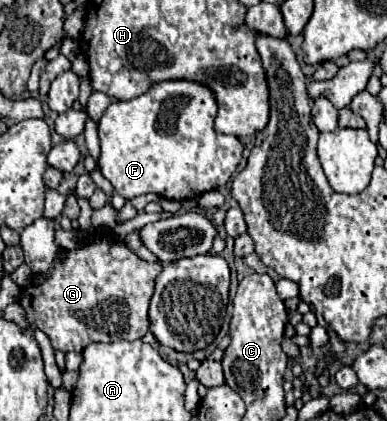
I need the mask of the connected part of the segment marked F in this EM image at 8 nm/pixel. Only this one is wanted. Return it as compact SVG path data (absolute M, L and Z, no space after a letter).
M167 80L161 84L153 84L149 92L133 100L113 102L99 122L101 174L115 186L115 192L127 200L149 192L167 200L191 200L201 196L203 192L225 186L239 166L243 144L237 136L217 134L213 130L215 114L217 104L213 92L207 86L189 80Z

